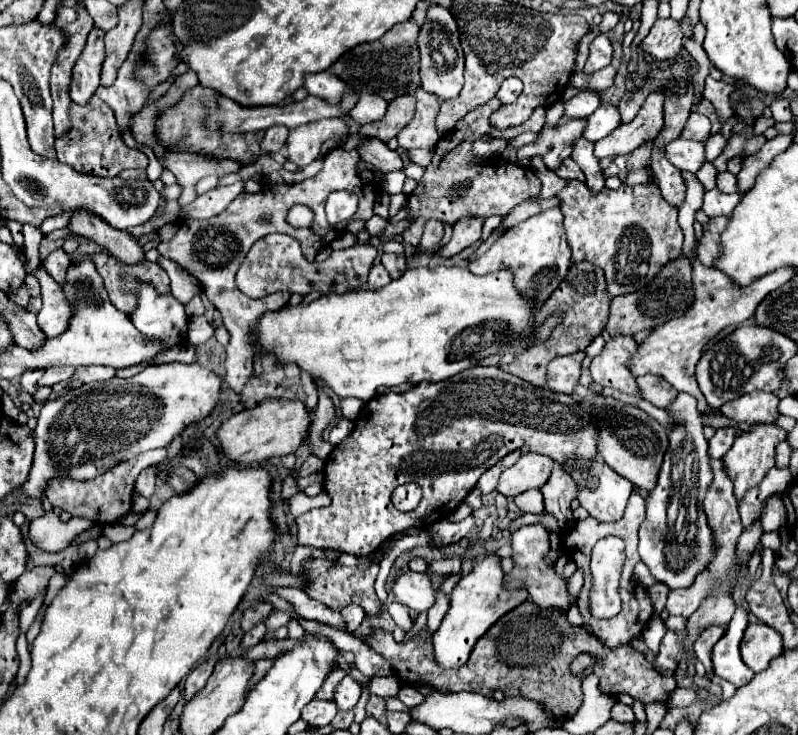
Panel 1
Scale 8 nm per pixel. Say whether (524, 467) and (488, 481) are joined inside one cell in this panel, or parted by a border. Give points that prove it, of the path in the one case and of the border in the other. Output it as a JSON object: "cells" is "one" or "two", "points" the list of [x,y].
{"cells":"two","points":[[495,491],[499,483],[499,476],[503,473],[503,470],[513,466],[522,454]]}

